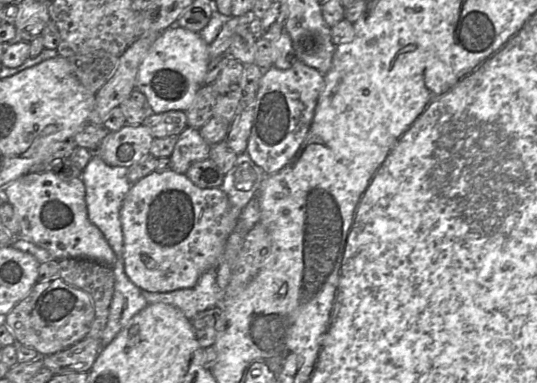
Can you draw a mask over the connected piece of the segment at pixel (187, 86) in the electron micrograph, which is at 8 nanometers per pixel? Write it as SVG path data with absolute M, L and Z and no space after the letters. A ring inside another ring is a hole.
M171 26L161 32L142 61L136 78L136 89L147 98L147 106L159 114L171 110L186 112L194 101L210 63L209 45L193 32Z

